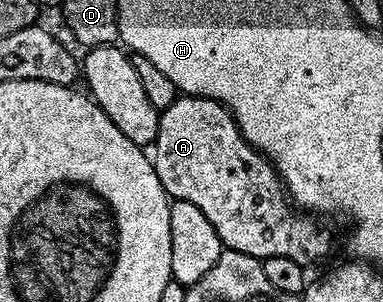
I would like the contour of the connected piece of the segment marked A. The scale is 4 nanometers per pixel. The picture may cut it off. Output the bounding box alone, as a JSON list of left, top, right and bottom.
[153,94,330,268]

